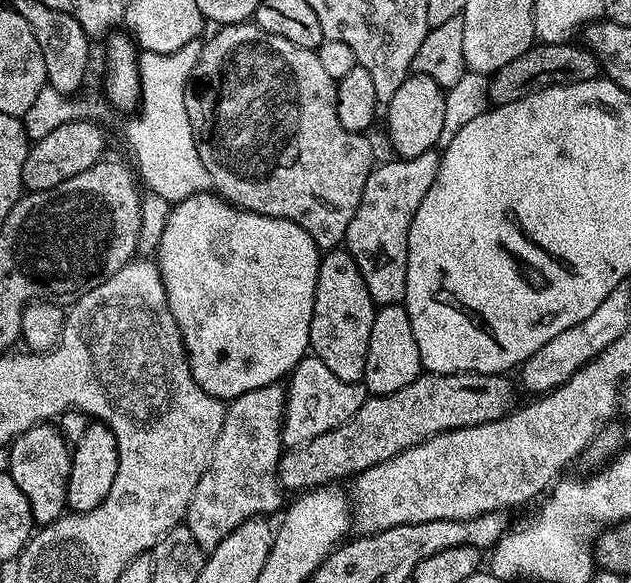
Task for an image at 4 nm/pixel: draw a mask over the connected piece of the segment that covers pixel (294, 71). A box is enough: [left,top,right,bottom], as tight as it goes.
[184,21,376,252]

